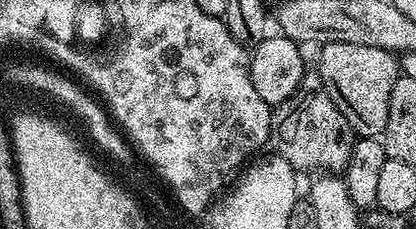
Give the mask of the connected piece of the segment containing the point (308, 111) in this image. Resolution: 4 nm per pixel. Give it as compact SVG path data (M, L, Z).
M320 88L312 94L300 93L297 100L274 111L269 142L272 147L275 145L274 153L284 158L292 171L343 172L351 159L356 137L337 104Z

